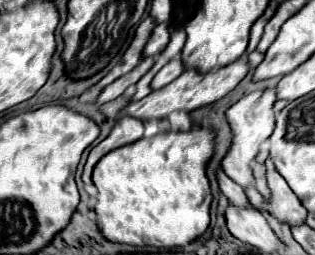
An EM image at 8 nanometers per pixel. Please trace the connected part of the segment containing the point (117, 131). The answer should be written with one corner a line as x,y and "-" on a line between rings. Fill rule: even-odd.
119,115
119,119
115,121
111,133
89,151
89,157
87,157
87,163
85,163
85,169
83,169
83,183
85,183
85,189
91,197
97,195
97,189
93,187
93,181
91,181
91,171
93,171
95,163
103,155
107,155
109,151
113,151
117,147
123,147
123,145
129,145
129,143
133,143
141,137
143,137
143,123
133,119
133,117

